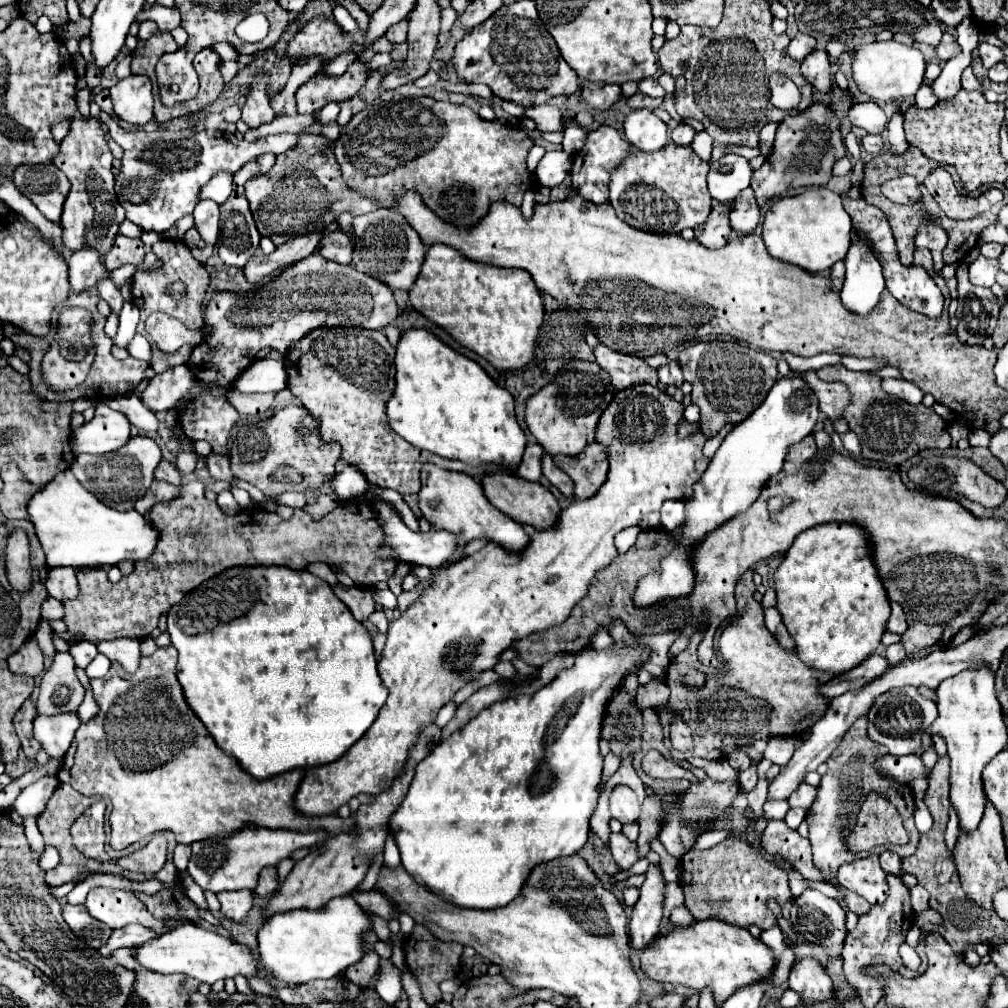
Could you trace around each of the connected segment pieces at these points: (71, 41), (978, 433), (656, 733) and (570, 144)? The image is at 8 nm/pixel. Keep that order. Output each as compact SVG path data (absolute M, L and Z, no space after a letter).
M81 18L79 22L69 22L63 26L65 30L65 46L67 50L71 52L71 56L77 56L77 44L79 44L79 38L89 34L89 28L91 28L91 20L89 18Z
M983 428L973 429L969 434L969 444L972 447L985 447L987 448L991 439L991 435Z
M647 708L645 710L645 730L643 730L642 751L645 752L649 748L657 748L659 752L663 752L669 758L669 750L663 746L661 740L663 740L663 732L661 732L657 714L655 714L653 708Z
M569 124L563 132L563 144L561 146L565 152L573 154L585 144L585 138L587 138L587 132L583 128L579 128L577 124Z

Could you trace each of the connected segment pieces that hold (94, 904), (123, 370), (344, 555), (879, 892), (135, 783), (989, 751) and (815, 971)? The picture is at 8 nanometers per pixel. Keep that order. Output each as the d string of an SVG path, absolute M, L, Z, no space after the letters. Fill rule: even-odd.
M93 888L87 894L85 908L89 914L107 924L111 930L123 928L125 924L141 924L157 934L167 932L163 920L157 920L151 916L151 912L145 908L145 904L127 890L111 890L111 888Z
M89 308L87 310L91 316L93 316L93 328L91 328L91 340L95 344L95 360L93 360L93 366L89 370L89 376L83 384L79 384L75 390L71 392L63 392L63 394L57 394L55 396L47 396L47 400L75 400L75 398L93 398L93 400L99 400L99 398L109 398L109 396L121 396L121 394L127 394L129 390L133 392L133 388L145 378L145 370L147 370L147 362L141 362L141 360L135 360L135 358L127 358L127 360L117 360L113 354L111 354L111 338L103 332L103 326L105 326L105 316L101 316L97 312L97 308Z
M189 480L181 486L175 500L155 504L149 520L159 532L159 546L155 546L155 552L143 560L143 564L135 564L129 576L113 584L105 568L77 570L79 596L63 602L67 632L81 636L79 640L71 640L73 644L81 640L97 644L115 638L145 638L157 628L163 612L203 580L217 576L225 568L291 566L305 570L311 562L325 562L333 572L347 574L355 586L361 588L373 588L381 580L387 582L397 568L395 560L379 560L375 556L375 548L383 544L383 528L379 528L379 520L375 520L371 502L363 496L339 504L319 520L311 518L311 514L301 508L297 508L289 520L281 520L275 512L263 508L249 508L231 516L225 514L217 502L209 502L203 496L199 480Z
M877 854L867 856L867 858L859 858L859 860L849 862L849 864L843 864L837 870L835 880L843 888L863 896L869 904L883 904L883 900L887 898L885 872L879 866Z
M167 646L167 648L157 648L153 656L141 658L141 666L135 674L125 674L121 670L121 665L113 662L107 676L93 678L91 690L99 706L99 712L89 722L79 726L75 740L69 746L63 758L63 766L57 774L61 782L71 784L83 796L101 796L111 800L113 804L111 846L115 850L123 850L133 842L141 842L157 830L169 830L175 834L177 842L191 844L195 840L205 840L215 834L235 832L235 828L243 828L243 824L255 824L255 826L259 824L265 828L285 828L285 830L301 830L301 832L325 828L329 830L331 836L349 830L353 826L353 818L347 820L339 816L305 818L295 812L293 794L303 778L303 770L283 772L279 776L273 776L271 780L259 780L243 772L229 754L225 754L215 746L207 728L191 712L191 708L183 698L175 672L177 672L177 650L173 646ZM139 756L171 756L171 760L163 762L149 758L147 768L139 768Z
M967 668L943 680L937 688L937 706L939 716L927 730L939 732L947 744L951 760L951 802L957 808L959 826L963 830L973 830L985 810L981 770L1007 744L1007 728L995 698L995 674L991 668Z
M801 958L791 968L789 988L801 994L801 1004L811 1004L833 994L833 980L815 958Z

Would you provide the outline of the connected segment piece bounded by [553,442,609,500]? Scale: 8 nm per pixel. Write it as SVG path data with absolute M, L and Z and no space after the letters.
M589 444L579 456L555 456L553 462L573 480L575 498L593 496L607 476L607 450L601 444Z

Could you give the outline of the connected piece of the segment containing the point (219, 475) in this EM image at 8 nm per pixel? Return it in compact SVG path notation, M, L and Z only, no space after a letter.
M211 452L209 456L205 456L205 466L215 480L225 480L225 482L233 480L233 474L229 470L229 458Z

